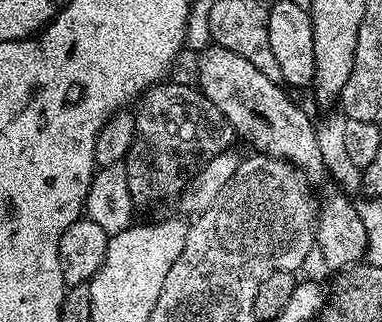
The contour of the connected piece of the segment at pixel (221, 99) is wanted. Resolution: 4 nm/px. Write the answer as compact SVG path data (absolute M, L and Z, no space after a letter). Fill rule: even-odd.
M212 44L198 54L198 88L229 119L240 138L248 137L260 154L279 157L315 179L324 172L323 156L319 146L319 130L316 122L298 105L291 101L288 90L276 78L257 71L249 59L241 59L233 51Z

